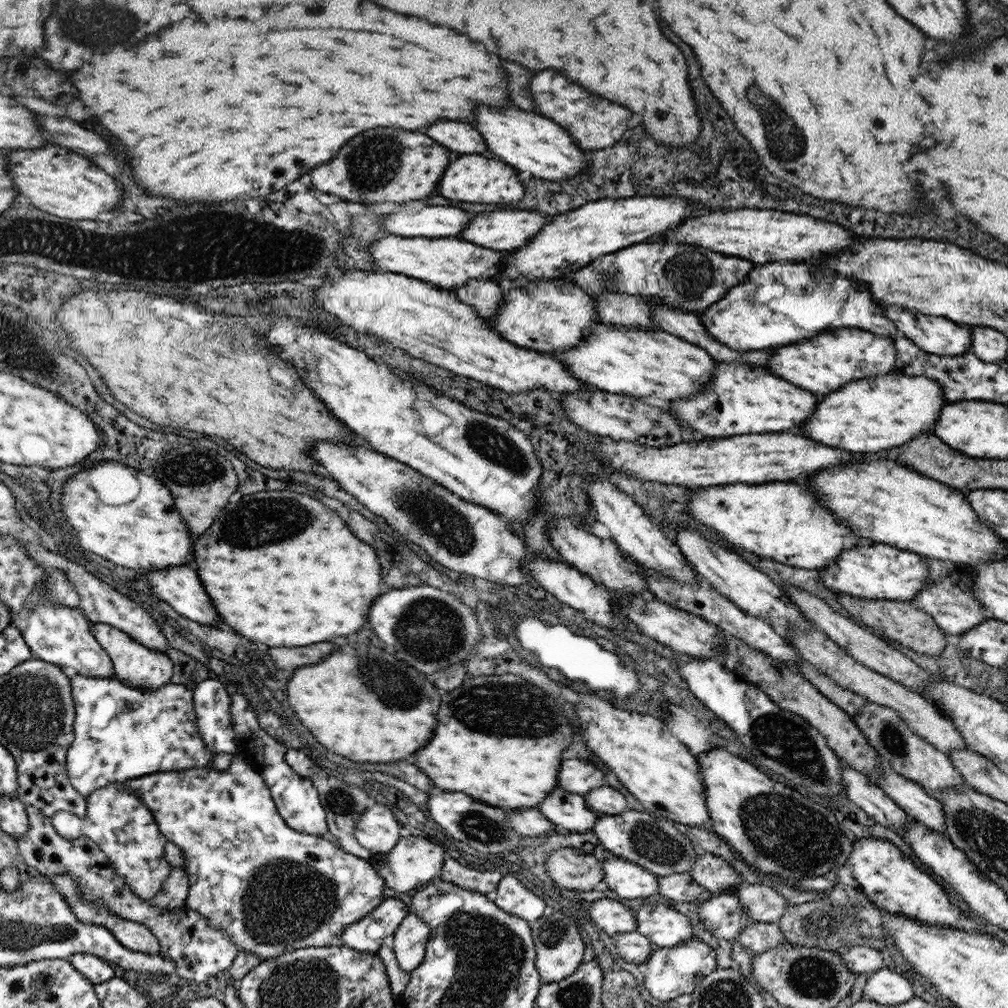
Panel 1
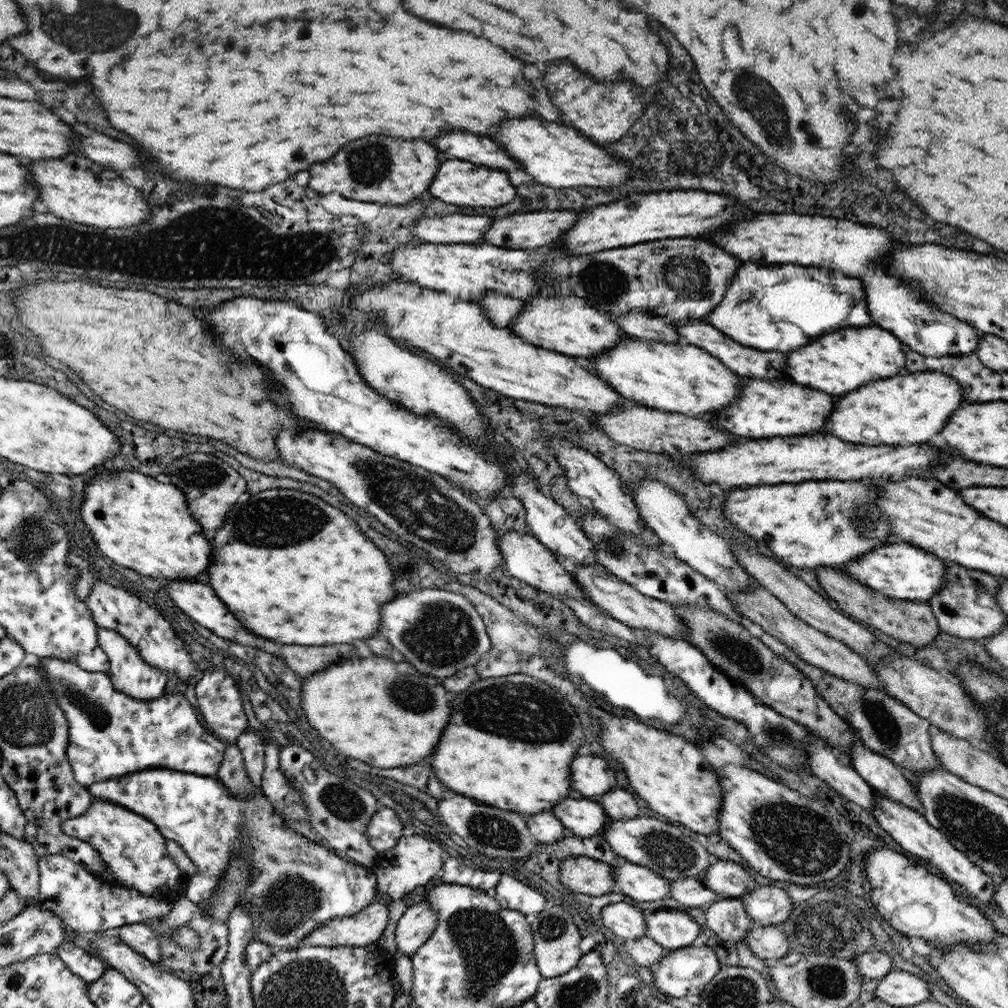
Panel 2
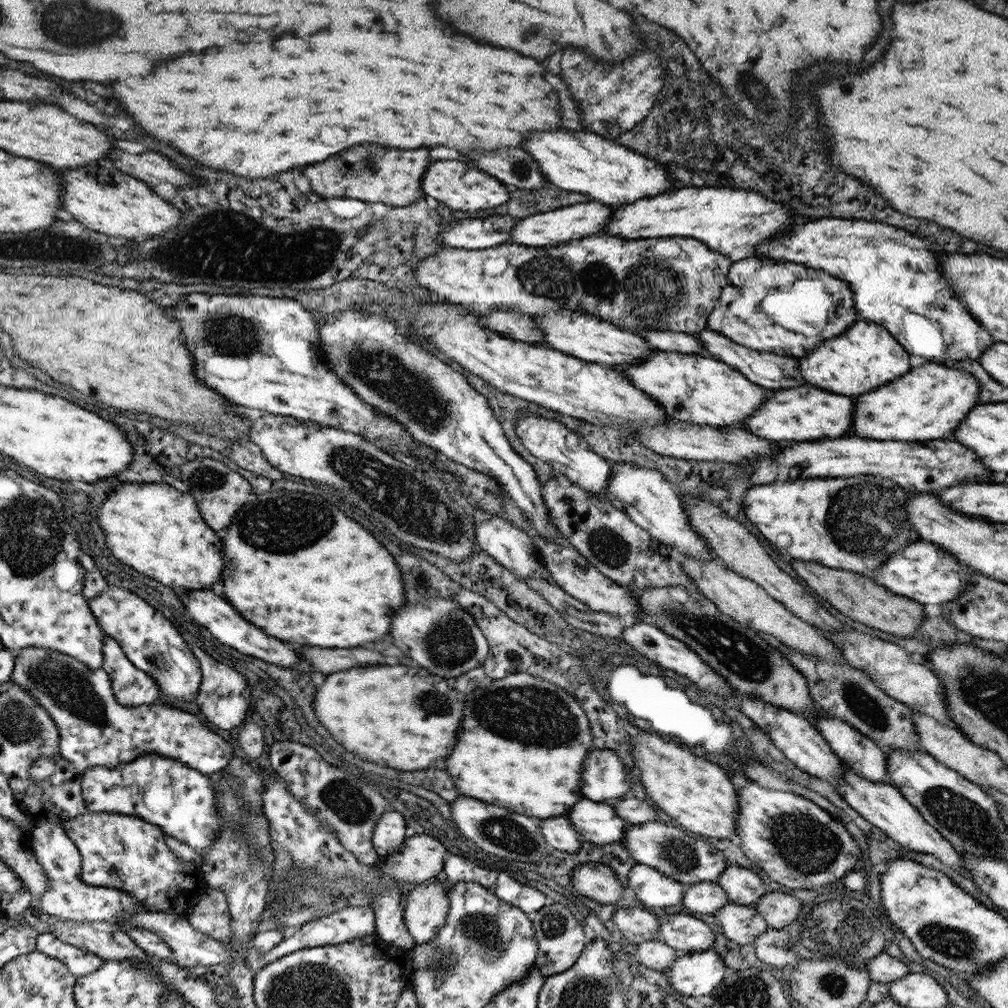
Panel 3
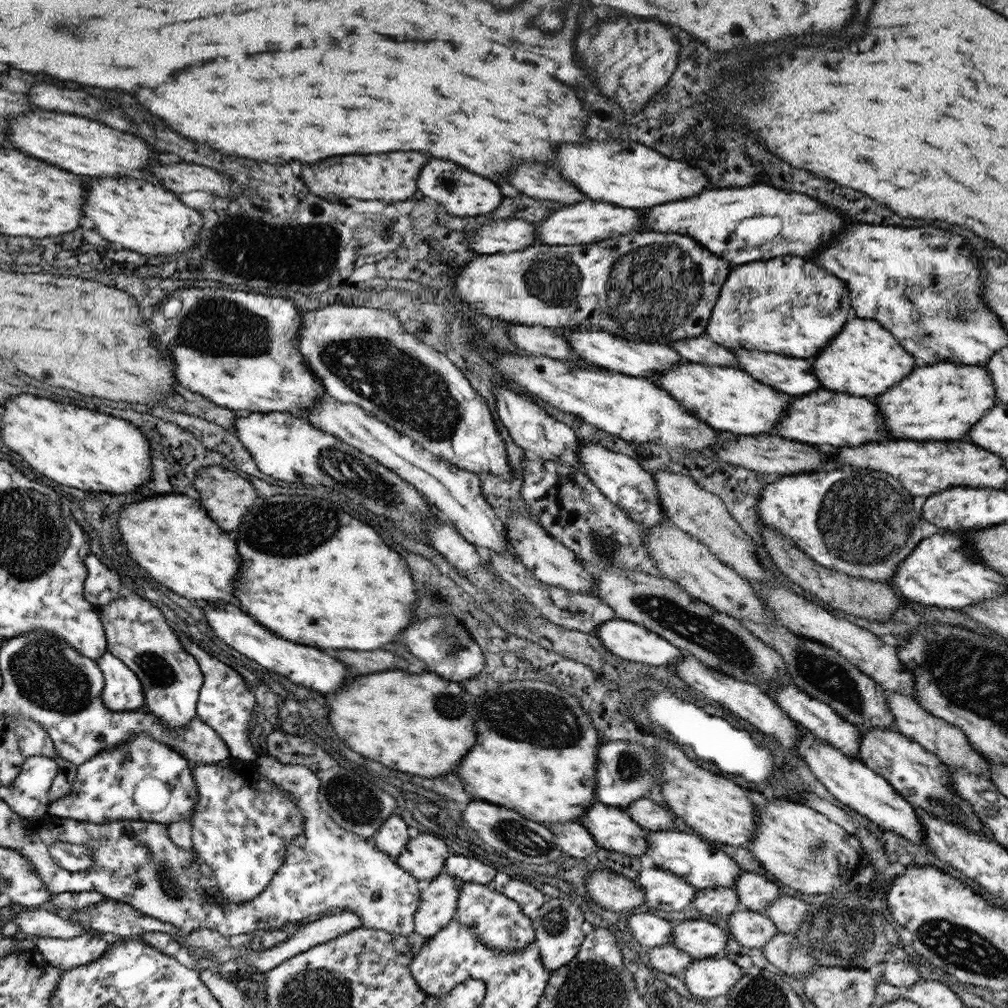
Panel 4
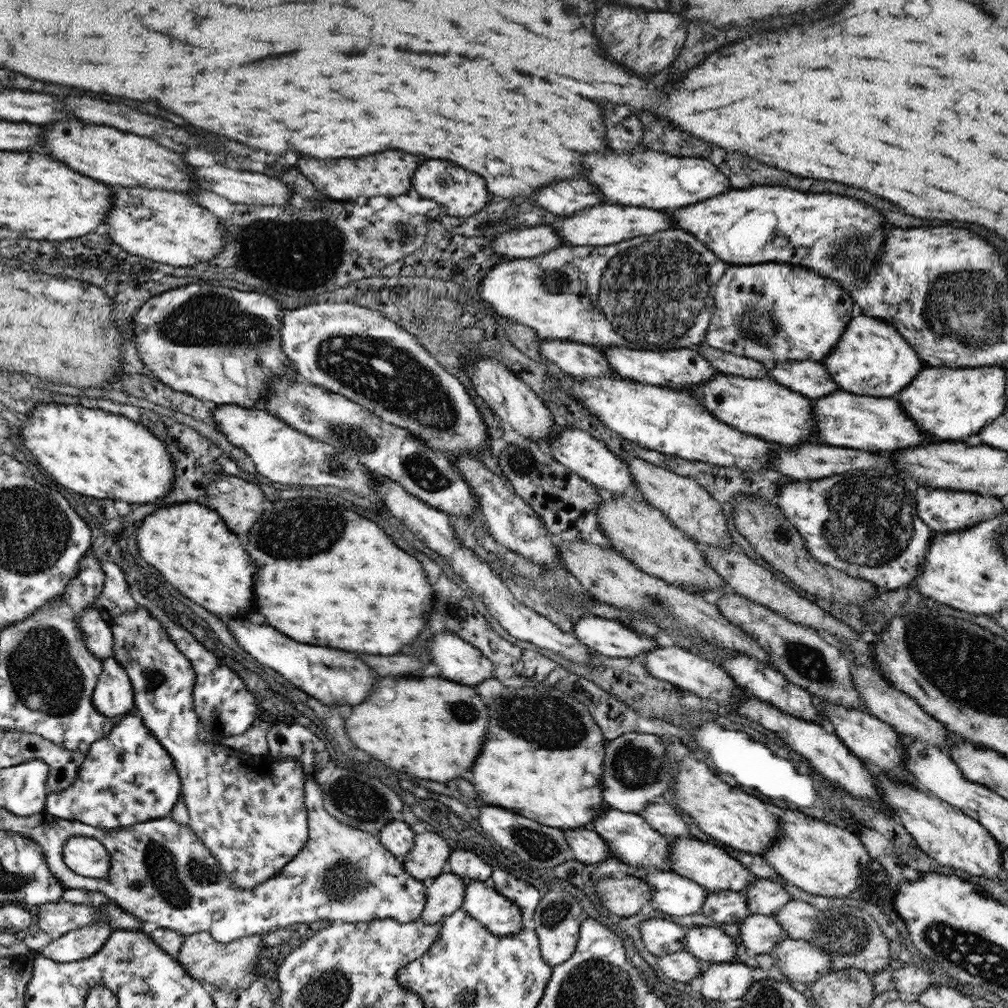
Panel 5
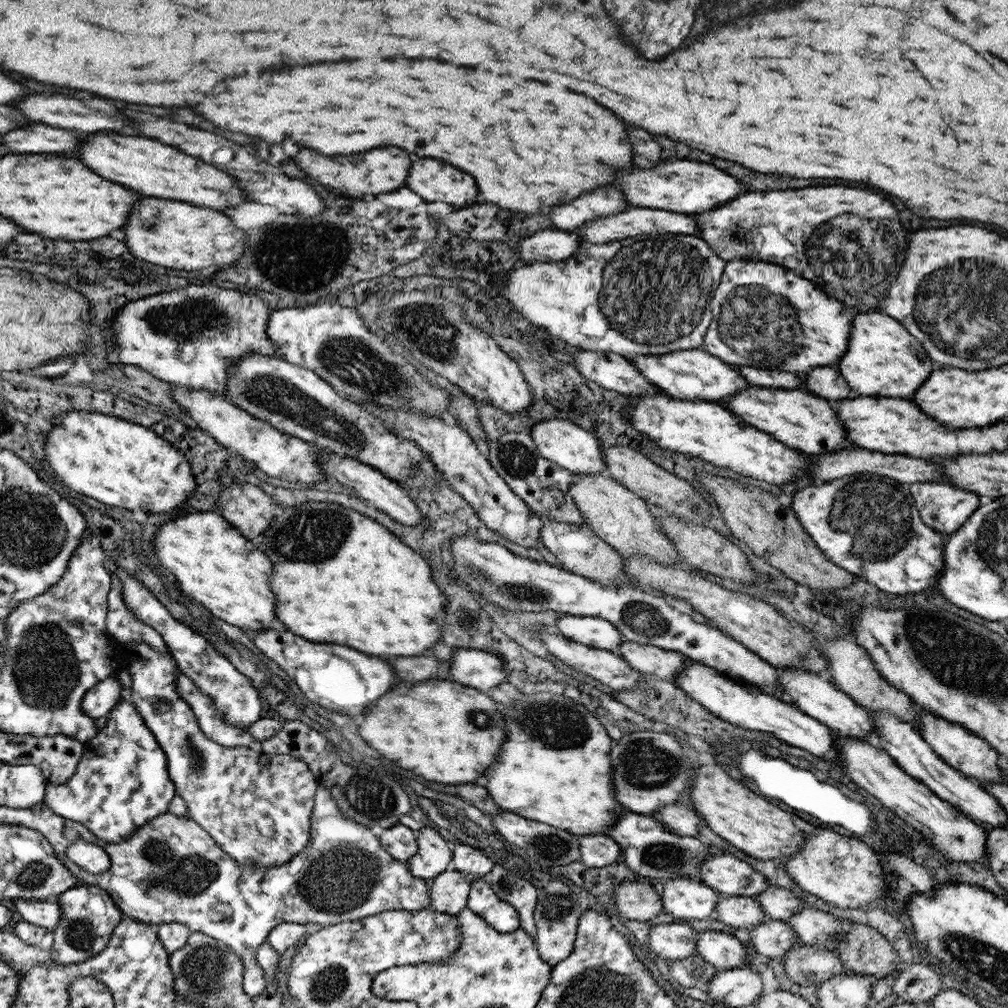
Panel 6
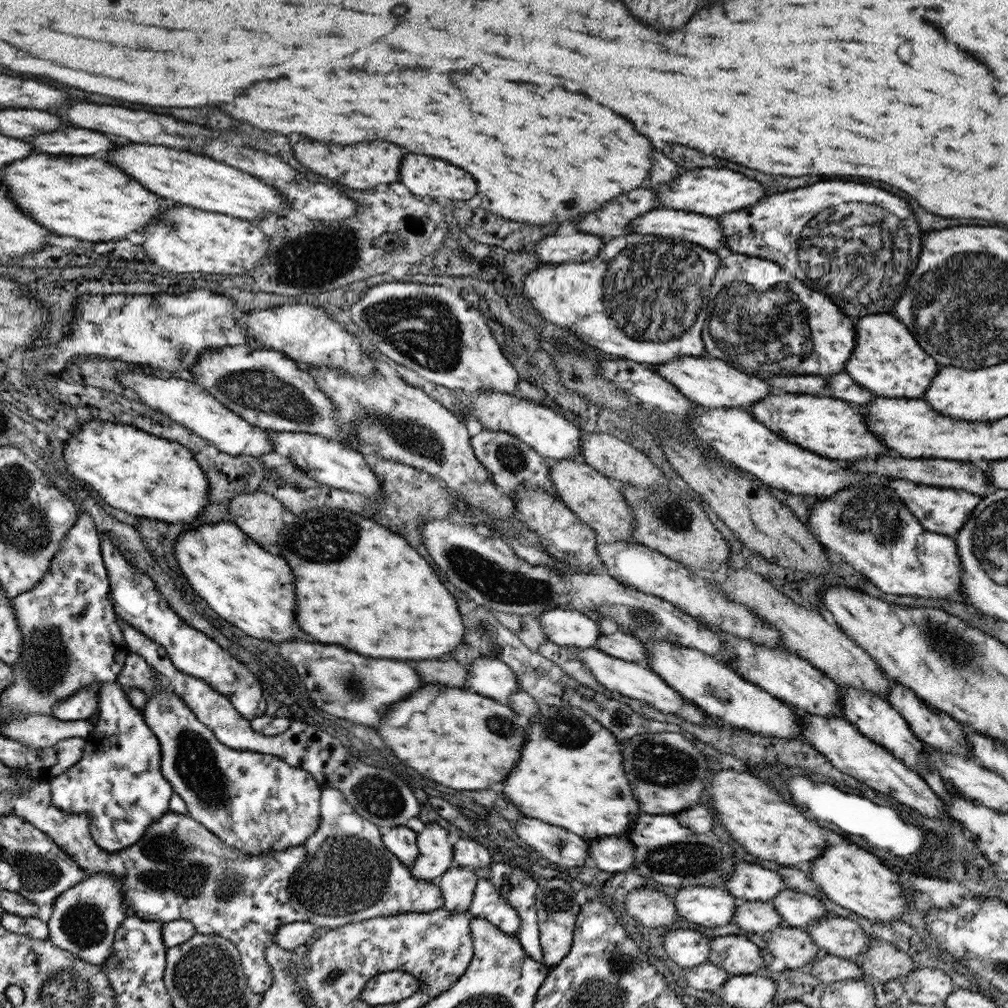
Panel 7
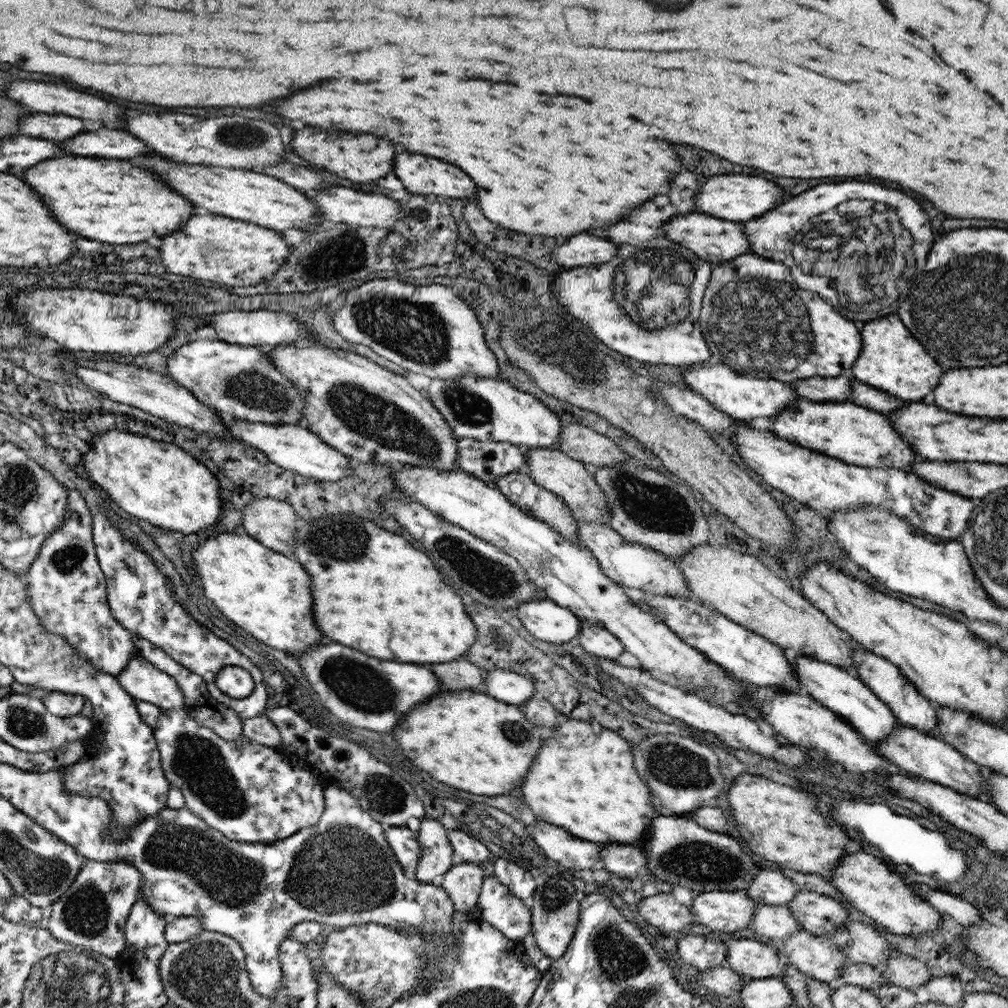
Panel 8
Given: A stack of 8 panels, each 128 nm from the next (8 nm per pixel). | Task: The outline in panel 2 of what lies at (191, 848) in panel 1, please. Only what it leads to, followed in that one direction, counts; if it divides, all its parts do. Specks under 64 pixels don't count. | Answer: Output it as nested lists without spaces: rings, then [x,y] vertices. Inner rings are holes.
[[[152,768],[124,774],[120,777],[97,781],[89,785],[87,791],[92,798],[108,800],[135,814],[146,818],[166,839],[174,840],[196,864],[196,872],[190,875],[185,884],[185,898],[197,906],[211,902],[211,896],[218,890],[222,876],[231,857],[245,857],[250,862],[250,878],[242,894],[237,897],[235,906],[245,906],[251,922],[253,922],[253,940],[259,940],[267,946],[293,950],[303,940],[315,932],[321,924],[345,916],[353,916],[367,908],[371,902],[378,900],[380,893],[376,890],[376,878],[367,867],[358,862],[350,861],[337,852],[330,853],[327,849],[307,841],[299,833],[287,829],[281,819],[273,813],[273,809],[259,785],[246,798],[233,796],[225,784],[217,776],[197,776],[168,768]],[[243,825],[248,838],[240,838],[238,828]]]

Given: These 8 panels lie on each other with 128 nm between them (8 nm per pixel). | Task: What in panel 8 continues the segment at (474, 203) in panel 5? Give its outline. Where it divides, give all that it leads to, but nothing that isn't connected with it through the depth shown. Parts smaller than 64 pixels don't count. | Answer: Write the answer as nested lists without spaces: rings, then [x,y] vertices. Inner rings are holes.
[[[399,152],[393,158],[393,172],[412,193],[440,195],[447,199],[465,198],[475,192],[475,184],[453,164],[435,160],[431,156],[419,156],[411,152]]]

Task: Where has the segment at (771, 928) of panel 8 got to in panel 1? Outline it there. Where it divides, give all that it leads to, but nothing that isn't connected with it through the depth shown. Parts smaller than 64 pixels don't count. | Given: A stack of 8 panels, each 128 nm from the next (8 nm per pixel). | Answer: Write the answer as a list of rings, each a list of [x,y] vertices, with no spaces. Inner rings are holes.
[[[673,872],[658,879],[658,893],[672,902],[698,902],[707,892],[685,872]]]

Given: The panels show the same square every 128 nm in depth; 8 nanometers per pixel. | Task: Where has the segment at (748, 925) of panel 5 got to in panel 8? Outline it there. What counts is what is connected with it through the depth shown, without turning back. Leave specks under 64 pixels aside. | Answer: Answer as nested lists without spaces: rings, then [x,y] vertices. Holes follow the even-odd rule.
[[[802,929],[783,937],[783,949],[779,953],[787,958],[787,966],[829,986],[839,977],[846,962],[844,954],[827,936],[811,935]]]

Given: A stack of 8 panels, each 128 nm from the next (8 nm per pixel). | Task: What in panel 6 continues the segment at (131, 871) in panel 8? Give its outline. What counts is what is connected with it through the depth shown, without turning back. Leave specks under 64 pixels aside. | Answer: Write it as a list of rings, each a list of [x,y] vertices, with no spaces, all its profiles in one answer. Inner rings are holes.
[[[76,884],[59,895],[54,902],[61,909],[57,928],[52,931],[53,940],[49,948],[53,962],[59,965],[83,963],[106,948],[111,932],[121,922],[121,914],[114,900],[98,886]]]

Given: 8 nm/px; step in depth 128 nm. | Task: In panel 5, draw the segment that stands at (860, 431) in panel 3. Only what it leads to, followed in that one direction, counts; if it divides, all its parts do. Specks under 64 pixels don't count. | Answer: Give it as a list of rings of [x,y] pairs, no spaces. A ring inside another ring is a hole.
[[[923,368],[903,392],[897,394],[901,408],[915,420],[921,432],[941,440],[963,440],[1005,410],[1005,370],[975,368]]]

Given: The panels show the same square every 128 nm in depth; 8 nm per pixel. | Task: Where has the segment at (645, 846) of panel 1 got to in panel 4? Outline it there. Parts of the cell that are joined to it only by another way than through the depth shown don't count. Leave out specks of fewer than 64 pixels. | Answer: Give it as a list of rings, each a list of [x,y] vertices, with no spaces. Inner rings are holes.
[[[676,829],[658,830],[657,832],[648,831],[646,839],[648,847],[645,854],[652,858],[654,868],[669,871],[698,890],[719,886],[733,887],[736,878],[744,873],[730,856],[715,849],[710,843],[701,841],[695,835]]]

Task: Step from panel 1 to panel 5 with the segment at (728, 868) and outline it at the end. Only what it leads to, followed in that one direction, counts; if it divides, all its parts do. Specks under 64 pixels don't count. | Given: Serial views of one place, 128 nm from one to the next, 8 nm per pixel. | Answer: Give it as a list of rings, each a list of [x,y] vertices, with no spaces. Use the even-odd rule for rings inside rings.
[[[756,878],[742,892],[750,913],[772,917],[790,897],[776,882]]]

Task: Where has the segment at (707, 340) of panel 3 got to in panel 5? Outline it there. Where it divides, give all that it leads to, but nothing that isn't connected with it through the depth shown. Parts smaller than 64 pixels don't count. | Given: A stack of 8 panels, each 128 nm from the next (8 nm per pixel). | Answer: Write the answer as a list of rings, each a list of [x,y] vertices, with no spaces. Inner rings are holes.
[[[787,362],[787,364],[766,365],[769,380],[785,388],[799,392],[801,396],[819,398],[837,390],[837,384],[829,378],[827,370],[815,362]]]

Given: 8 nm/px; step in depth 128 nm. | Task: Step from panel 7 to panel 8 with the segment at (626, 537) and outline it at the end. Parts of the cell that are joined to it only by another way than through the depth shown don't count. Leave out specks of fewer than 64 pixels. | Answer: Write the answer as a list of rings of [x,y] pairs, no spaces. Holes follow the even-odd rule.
[[[547,448],[528,449],[524,459],[526,472],[533,483],[558,496],[576,521],[597,521],[606,525],[610,512],[604,502],[604,494],[593,481],[590,467],[585,466],[581,461],[567,457],[559,450],[547,450]]]

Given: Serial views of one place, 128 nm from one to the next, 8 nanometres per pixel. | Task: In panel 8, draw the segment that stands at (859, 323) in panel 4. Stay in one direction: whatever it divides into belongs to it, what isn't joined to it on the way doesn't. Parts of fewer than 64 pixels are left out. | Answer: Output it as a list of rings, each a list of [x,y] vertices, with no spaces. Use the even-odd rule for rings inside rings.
[[[895,314],[867,322],[861,330],[861,338],[863,338],[861,354],[851,366],[851,372],[848,372],[855,376],[855,381],[863,382],[871,388],[888,392],[906,401],[921,401],[925,394],[929,394],[935,388],[935,382],[939,382],[943,374],[941,366],[935,364],[935,360],[907,332],[907,328],[899,322]]]

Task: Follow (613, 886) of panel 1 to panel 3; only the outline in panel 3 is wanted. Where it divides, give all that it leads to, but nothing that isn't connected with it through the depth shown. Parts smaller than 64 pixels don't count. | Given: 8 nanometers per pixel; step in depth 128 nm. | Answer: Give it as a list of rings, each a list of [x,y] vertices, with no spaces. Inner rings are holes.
[[[642,864],[631,868],[625,885],[633,888],[637,905],[653,912],[681,903],[685,889],[682,883]]]

